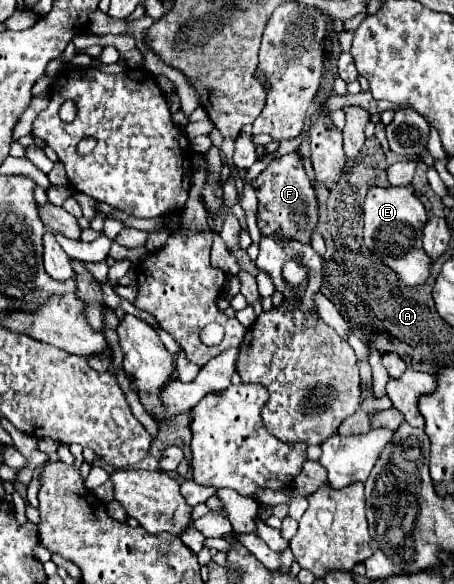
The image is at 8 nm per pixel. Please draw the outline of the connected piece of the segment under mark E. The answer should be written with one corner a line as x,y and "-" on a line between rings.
371,187
363,203
363,241
365,245
389,265
407,285
421,285
429,277
431,261
421,247
423,227
427,223
425,207
409,187

